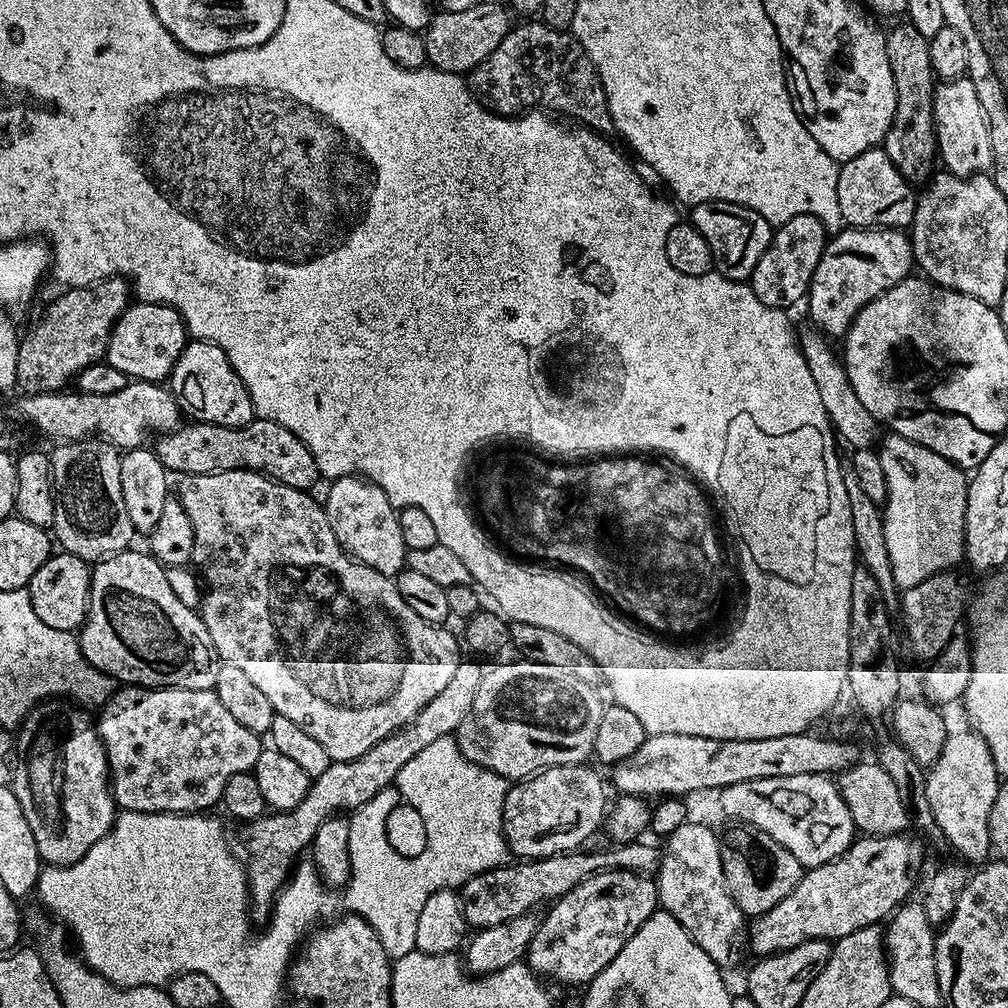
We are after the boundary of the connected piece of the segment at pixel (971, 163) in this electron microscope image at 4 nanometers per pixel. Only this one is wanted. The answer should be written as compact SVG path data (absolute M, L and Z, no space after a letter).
M967 78L959 79L945 79L943 82L935 85L932 94L932 122L934 125L934 131L936 134L936 151L938 153L938 160L940 160L945 169L951 172L953 176L975 176L983 173L985 170L992 167L992 147L990 146L990 130L988 129L988 119L984 117L984 111L982 110L982 104L978 102L978 92L974 90L974 82Z

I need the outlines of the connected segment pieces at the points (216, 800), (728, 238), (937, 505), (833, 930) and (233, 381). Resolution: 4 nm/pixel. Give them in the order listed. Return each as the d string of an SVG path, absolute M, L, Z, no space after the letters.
M124 686L113 691L103 701L104 709L98 716L100 740L108 755L108 770L112 799L117 809L125 812L175 812L200 814L221 803L224 787L234 774L252 772L262 751L261 737L246 730L222 706L222 698L210 688L153 688Z
M711 200L705 204L697 204L691 209L691 212L690 223L696 227L698 234L702 234L702 238L706 238L706 246L710 246L712 251L715 271L725 276L727 280L747 281L751 277L758 258L762 258L766 246L772 240L773 225L768 224L766 218L762 218L762 214L758 214L746 206L738 206L721 200Z
M895 434L885 435L878 451L888 483L888 498L882 505L886 550L890 550L890 566L896 587L903 590L918 586L918 582L930 578L936 572L956 566L952 564L961 563L964 555L964 511L969 477L949 460L942 458L942 454L934 454L934 450Z
M865 835L854 840L838 858L807 869L778 906L747 925L747 947L749 944L757 957L773 956L807 940L835 942L846 934L854 934L854 930L891 917L911 897L908 895L912 892L912 864L920 860L919 850L906 837Z
M192 340L184 345L182 354L174 366L170 377L170 391L180 405L180 411L185 417L202 424L217 424L227 428L242 428L254 419L252 399L234 366L230 366L230 358L226 358L224 351L217 344L209 340Z

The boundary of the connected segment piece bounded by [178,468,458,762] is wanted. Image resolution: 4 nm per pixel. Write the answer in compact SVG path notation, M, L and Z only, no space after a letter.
M247 468L197 476L181 475L179 480L178 499L186 514L190 514L190 526L194 526L192 564L202 581L198 611L210 634L210 642L217 657L223 663L243 670L254 681L254 686L258 686L258 690L262 690L262 694L270 698L273 713L290 718L290 722L298 722L298 726L302 726L302 730L306 730L306 734L310 734L310 738L314 738L314 742L318 742L322 750L330 754L333 762L358 758L378 746L382 738L405 728L419 714L422 706L426 706L426 702L430 702L430 698L434 698L434 694L438 694L438 690L442 690L442 686L450 682L454 666L458 663L455 638L447 632L447 627L431 624L414 614L414 610L406 606L402 594L398 594L398 586L393 577L378 574L378 570L359 564L344 551L338 538L334 538L334 530L330 530L330 522L319 499L308 496L312 494L303 488L291 488L260 472L249 472Z

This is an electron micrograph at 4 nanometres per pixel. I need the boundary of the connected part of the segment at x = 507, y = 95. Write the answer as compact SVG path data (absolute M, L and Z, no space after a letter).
M524 22L521 28L513 27L509 30L502 38L502 42L498 42L496 49L478 67L467 73L467 83L476 99L500 116L518 116L529 110L543 110L545 113L555 114L557 117L567 118L577 125L590 128L593 132L611 133L612 116L608 112L604 87L598 78L594 62L590 62L583 46L571 31L559 32L548 24L528 23L532 22Z

